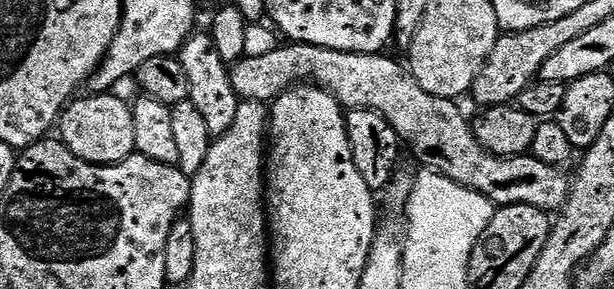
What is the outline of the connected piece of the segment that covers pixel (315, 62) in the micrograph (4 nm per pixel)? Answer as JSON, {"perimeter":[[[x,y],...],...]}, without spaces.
{"perimeter":[[[286,43],[279,46],[271,54],[263,54],[260,58],[244,55],[229,70],[231,86],[241,100],[264,100],[272,102],[294,85],[301,86],[312,81],[318,88],[323,88],[336,98],[345,110],[368,108],[378,112],[386,122],[397,131],[397,139],[406,149],[413,151],[415,159],[421,163],[422,169],[437,172],[443,178],[451,178],[464,188],[475,190],[487,197],[494,206],[506,204],[526,204],[550,214],[560,213],[567,202],[571,187],[570,177],[564,176],[561,168],[539,162],[532,154],[524,156],[496,156],[487,151],[475,138],[470,121],[465,121],[457,100],[444,100],[438,96],[427,94],[423,86],[413,77],[412,72],[404,63],[392,60],[389,54],[375,52],[340,52],[316,48],[310,44]]]}

